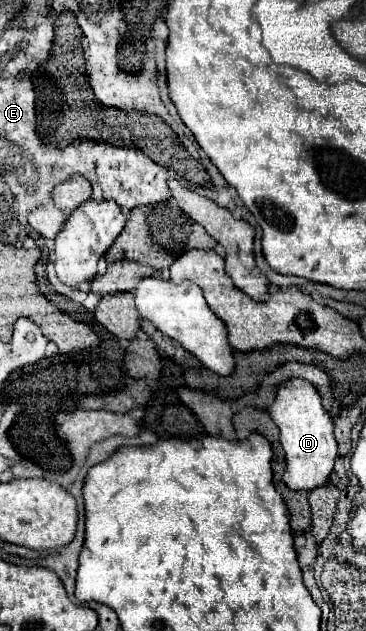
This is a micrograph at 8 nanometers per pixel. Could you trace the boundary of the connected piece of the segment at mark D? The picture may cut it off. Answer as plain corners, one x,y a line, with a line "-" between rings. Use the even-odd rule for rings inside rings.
290,378
276,386
276,396
268,406
268,412
274,424
280,428
280,444
286,456
286,472
282,476
284,484
290,490
310,490
326,484
334,468
336,440
332,434
332,418
322,406
322,398
318,396
316,388
302,378

